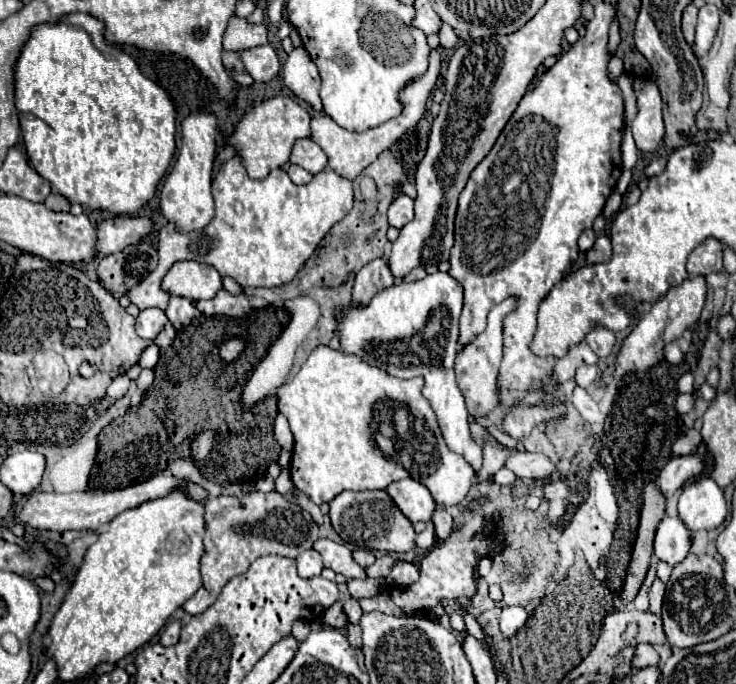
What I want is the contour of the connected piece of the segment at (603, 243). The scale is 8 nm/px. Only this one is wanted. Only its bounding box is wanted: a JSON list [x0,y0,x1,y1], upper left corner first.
[585,235,611,265]

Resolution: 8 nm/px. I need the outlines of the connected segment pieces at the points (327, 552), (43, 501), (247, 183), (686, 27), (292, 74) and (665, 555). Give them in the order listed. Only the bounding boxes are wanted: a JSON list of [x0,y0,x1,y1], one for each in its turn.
[[313,539,365,579],[17,471,209,533],[127,157,353,309],[683,3,697,45],[283,31,323,111],[653,517,691,565]]

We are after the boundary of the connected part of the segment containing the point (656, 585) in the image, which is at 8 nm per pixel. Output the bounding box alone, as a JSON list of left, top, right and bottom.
[649,579,665,615]

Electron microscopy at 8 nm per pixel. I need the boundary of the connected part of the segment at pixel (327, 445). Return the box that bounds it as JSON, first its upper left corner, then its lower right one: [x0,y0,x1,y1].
[277,345,475,507]

